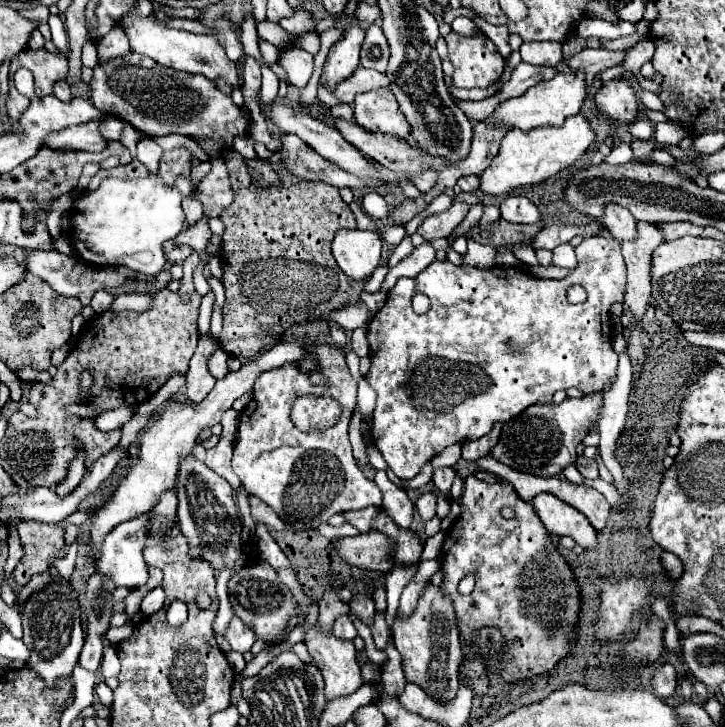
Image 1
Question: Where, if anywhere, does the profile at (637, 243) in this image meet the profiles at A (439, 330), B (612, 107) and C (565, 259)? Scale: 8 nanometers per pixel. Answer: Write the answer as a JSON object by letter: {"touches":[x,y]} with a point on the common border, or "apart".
{"A":{"touches":[625,268]},"B":"apart","C":"apart"}

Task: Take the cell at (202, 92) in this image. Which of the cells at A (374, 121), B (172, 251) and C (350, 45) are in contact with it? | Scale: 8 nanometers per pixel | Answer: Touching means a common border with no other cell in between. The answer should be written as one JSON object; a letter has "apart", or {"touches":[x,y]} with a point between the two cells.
{"A":"apart","B":"apart","C":"apart"}

